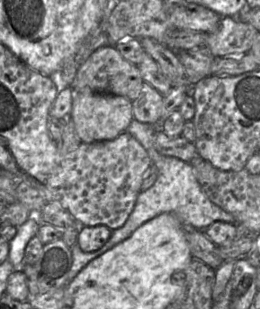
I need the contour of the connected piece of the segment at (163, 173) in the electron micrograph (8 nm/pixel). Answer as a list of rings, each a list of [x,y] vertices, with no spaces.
[[[133,118],[125,131],[136,138],[148,152],[151,165],[157,168],[156,181],[147,190],[139,193],[134,208],[125,224],[120,228],[112,230],[110,238],[100,249],[93,252],[83,252],[77,243],[71,247],[72,264],[68,272],[68,281],[74,279],[90,261],[127,239],[141,225],[162,213],[172,213],[186,228],[194,228],[202,231],[216,221],[237,224],[233,215],[214,204],[207,197],[196,178],[191,163],[182,161],[179,158],[162,155],[156,150],[154,145],[154,136],[158,129],[156,127],[141,123]]]

